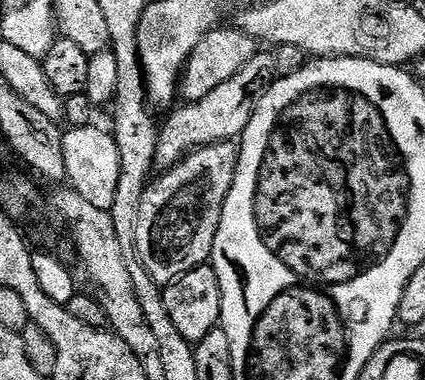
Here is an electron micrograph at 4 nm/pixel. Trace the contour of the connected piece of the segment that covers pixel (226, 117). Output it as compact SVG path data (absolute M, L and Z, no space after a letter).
M256 52L253 60L245 63L245 67L241 67L241 71L233 75L233 79L228 79L227 82L221 83L221 87L209 91L205 99L180 104L166 114L167 122L159 125L157 155L155 156L156 170L172 169L187 154L194 153L203 145L242 138L245 127L255 110L255 104L266 93L267 86L276 80L275 57L271 53L274 52Z

